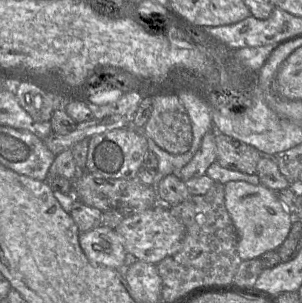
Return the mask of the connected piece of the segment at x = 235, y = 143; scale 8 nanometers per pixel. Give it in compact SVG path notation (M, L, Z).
M222 133L216 134L215 142L216 162L222 168L248 175L256 174L258 161L263 156L256 148Z

